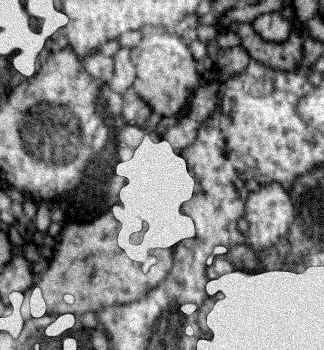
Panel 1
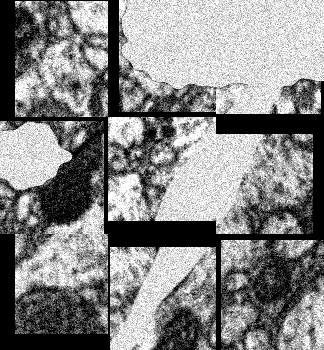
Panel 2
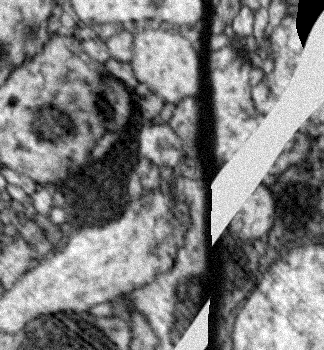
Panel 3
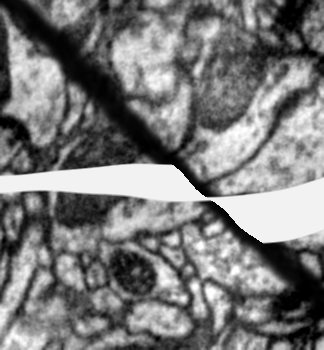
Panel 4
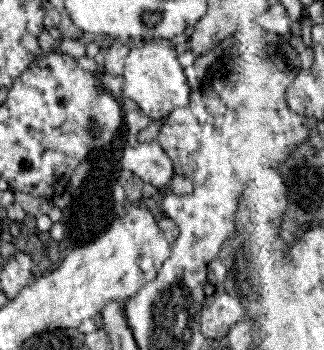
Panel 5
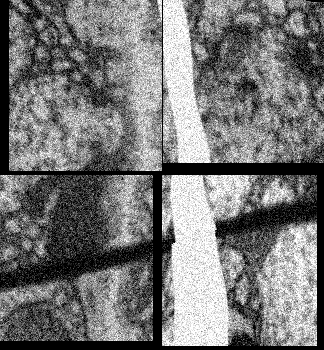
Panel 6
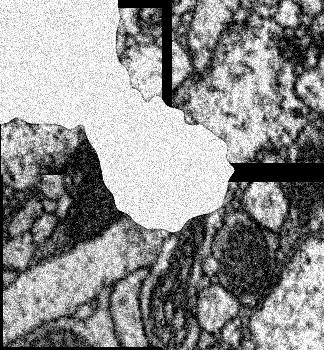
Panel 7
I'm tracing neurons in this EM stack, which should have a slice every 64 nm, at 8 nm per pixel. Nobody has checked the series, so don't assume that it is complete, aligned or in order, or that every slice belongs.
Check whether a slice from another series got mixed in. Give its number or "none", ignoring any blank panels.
4

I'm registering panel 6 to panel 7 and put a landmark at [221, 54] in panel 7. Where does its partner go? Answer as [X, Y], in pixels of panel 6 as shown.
[228, 56]

